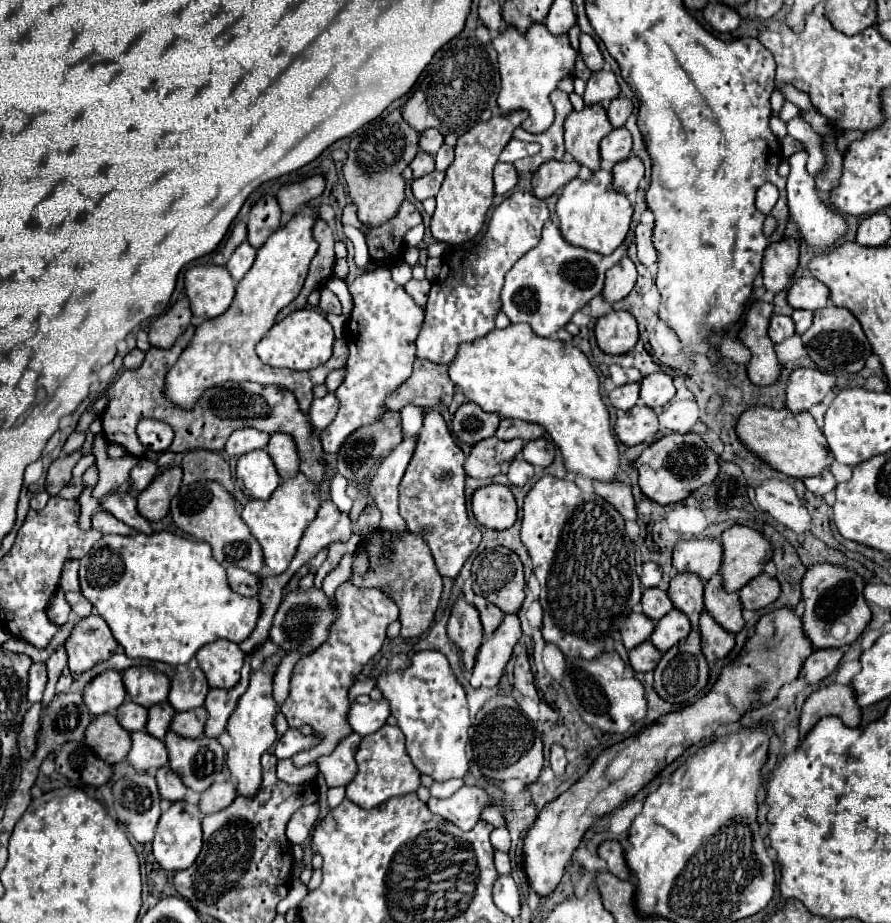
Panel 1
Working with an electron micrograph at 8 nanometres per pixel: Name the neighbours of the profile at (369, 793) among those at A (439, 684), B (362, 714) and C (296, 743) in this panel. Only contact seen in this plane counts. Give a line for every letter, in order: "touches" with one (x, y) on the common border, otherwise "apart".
A: touches (406, 749)
B: touches (374, 731)
C: apart

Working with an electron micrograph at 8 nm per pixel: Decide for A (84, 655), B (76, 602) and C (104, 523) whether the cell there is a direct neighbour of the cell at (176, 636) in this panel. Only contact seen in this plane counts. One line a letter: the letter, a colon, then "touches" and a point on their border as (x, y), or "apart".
A: touches (108, 627)
B: touches (87, 599)
C: touches (119, 534)

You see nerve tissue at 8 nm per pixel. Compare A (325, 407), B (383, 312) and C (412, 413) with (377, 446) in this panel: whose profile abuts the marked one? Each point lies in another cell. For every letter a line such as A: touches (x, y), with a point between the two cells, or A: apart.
A: apart
B: touches (356, 430)
C: touches (401, 424)

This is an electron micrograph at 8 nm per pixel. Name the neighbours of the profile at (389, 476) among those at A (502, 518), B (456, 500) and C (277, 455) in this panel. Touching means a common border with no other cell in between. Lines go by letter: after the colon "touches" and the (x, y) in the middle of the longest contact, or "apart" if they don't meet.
A: apart
B: touches (400, 483)
C: apart

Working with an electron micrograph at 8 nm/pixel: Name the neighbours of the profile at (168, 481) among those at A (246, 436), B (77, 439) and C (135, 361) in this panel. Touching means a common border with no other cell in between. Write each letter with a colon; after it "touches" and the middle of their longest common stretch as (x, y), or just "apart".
A: apart
B: apart
C: apart

